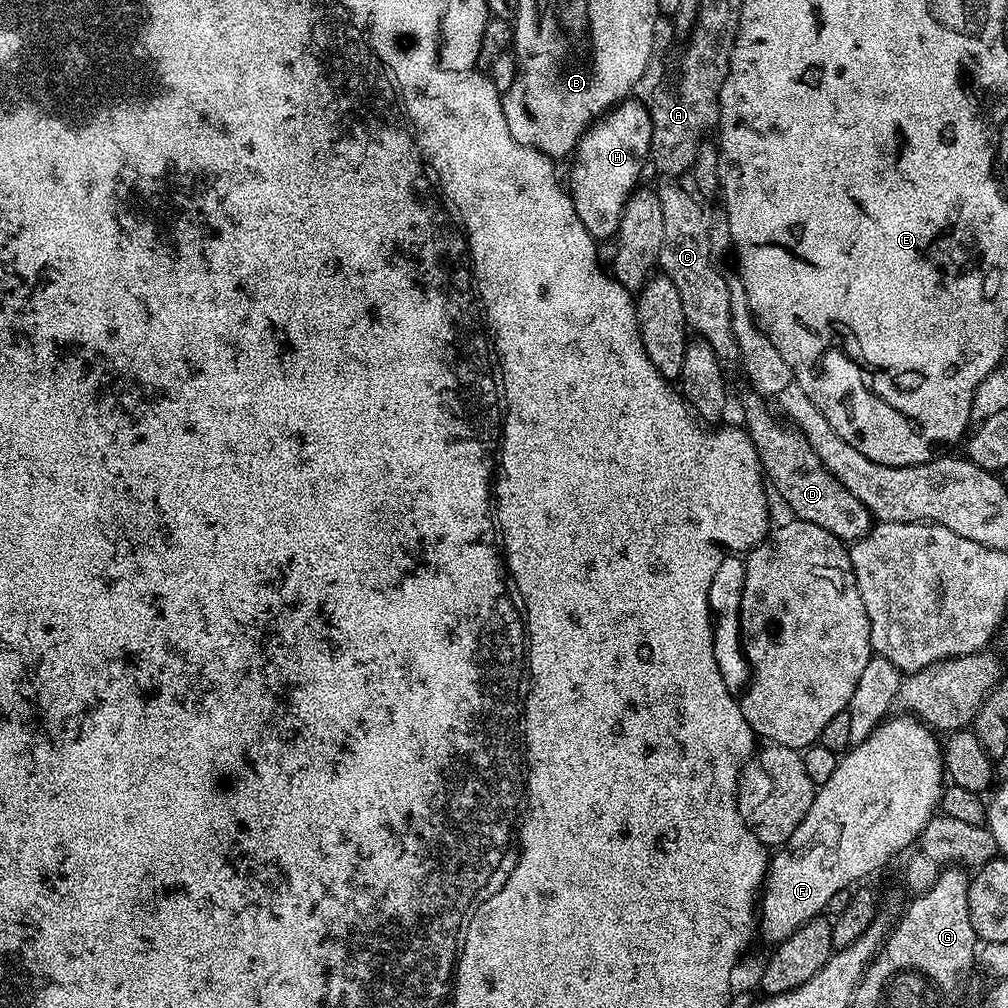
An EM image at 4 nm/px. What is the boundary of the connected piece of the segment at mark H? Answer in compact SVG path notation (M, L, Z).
M624 98L611 110L592 121L576 144L576 150L571 157L572 173L566 176L566 191L572 197L572 206L582 224L597 241L615 237L620 225L620 215L628 201L628 195L641 183L640 175L644 172L652 151L652 113L633 98Z

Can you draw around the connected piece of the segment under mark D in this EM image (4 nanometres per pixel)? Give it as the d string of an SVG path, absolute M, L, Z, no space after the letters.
M748 390L744 396L742 424L752 440L752 445L756 447L760 467L766 473L771 487L772 484L776 487L777 494L784 499L785 506L792 511L791 515L795 519L814 522L845 542L859 540L873 527L872 513L824 468L823 462L819 460L818 454L811 448L803 433L789 426L783 419L775 420L768 413L766 405L765 398L759 392Z

